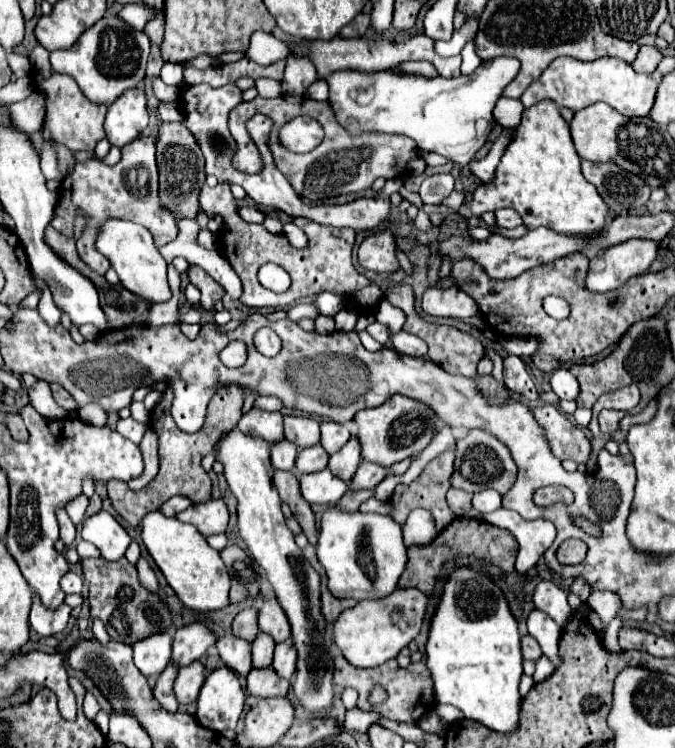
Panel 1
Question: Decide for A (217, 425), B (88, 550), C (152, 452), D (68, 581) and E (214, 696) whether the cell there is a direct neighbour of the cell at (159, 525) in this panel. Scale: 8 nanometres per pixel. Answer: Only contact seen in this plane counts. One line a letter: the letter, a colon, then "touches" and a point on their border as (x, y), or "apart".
A: touches (145, 516)
B: apart
C: apart
D: apart
E: apart

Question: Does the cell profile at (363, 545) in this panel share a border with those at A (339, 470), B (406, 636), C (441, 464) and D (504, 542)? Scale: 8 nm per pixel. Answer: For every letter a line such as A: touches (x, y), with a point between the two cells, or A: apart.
A: apart
B: touches (378, 599)
C: touches (395, 520)
D: touches (404, 567)

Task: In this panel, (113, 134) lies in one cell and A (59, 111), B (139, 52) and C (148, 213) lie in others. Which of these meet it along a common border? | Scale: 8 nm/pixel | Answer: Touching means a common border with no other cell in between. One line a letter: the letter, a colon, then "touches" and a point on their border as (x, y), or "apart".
A: touches (104, 121)
B: touches (122, 94)
C: touches (130, 142)

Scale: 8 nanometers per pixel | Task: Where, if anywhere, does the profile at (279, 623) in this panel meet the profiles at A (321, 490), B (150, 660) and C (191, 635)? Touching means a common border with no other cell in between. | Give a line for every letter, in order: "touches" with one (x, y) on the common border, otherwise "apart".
A: apart
B: apart
C: apart

